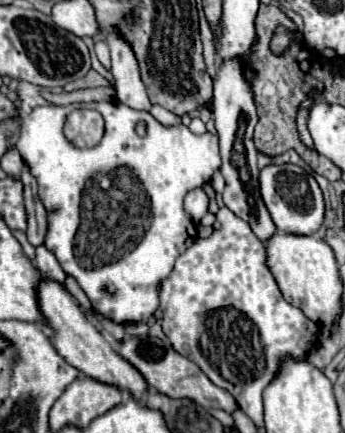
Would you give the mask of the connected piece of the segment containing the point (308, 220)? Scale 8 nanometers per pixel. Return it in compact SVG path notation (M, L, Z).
M285 163L285 165L263 167L259 173L259 191L279 233L311 235L319 229L323 221L323 209L325 209L323 195L313 175L305 173L299 165Z

